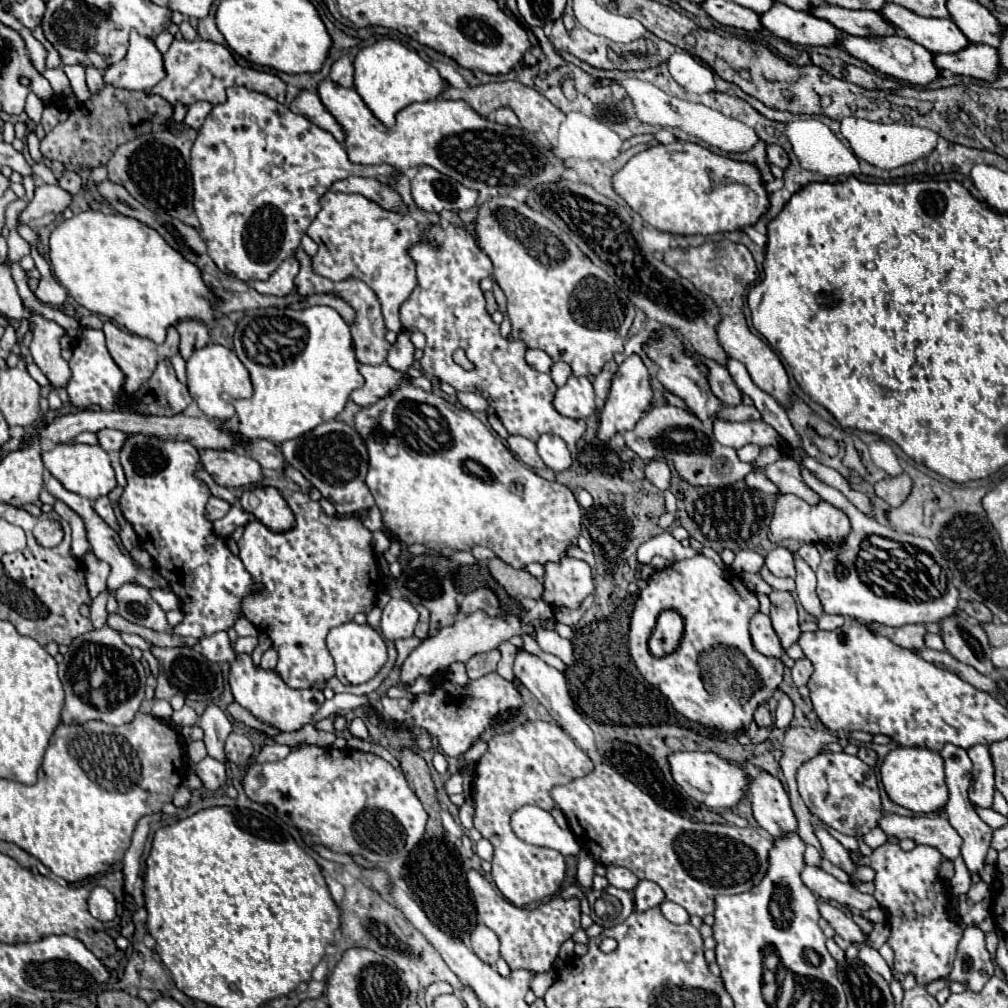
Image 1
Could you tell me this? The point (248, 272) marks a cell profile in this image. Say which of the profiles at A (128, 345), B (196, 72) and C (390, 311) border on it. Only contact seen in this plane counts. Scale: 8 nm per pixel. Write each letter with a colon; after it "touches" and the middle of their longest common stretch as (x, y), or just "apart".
A: apart
B: touches (252, 91)
C: touches (318, 210)

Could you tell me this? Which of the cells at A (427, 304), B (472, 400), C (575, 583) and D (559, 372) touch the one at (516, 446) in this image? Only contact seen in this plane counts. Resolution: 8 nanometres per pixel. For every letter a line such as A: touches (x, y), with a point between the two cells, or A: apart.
A: touches (524, 437)
B: apart
C: apart
D: apart

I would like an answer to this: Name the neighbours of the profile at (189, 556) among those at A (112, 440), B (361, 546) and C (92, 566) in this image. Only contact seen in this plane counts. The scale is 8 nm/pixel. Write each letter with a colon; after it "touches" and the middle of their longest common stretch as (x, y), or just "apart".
A: touches (122, 445)
B: touches (250, 579)
C: apart

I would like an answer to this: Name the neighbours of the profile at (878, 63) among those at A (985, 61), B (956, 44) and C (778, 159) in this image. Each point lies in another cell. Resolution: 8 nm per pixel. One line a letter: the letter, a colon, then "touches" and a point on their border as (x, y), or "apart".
A: touches (934, 62)
B: touches (915, 42)
C: apart

